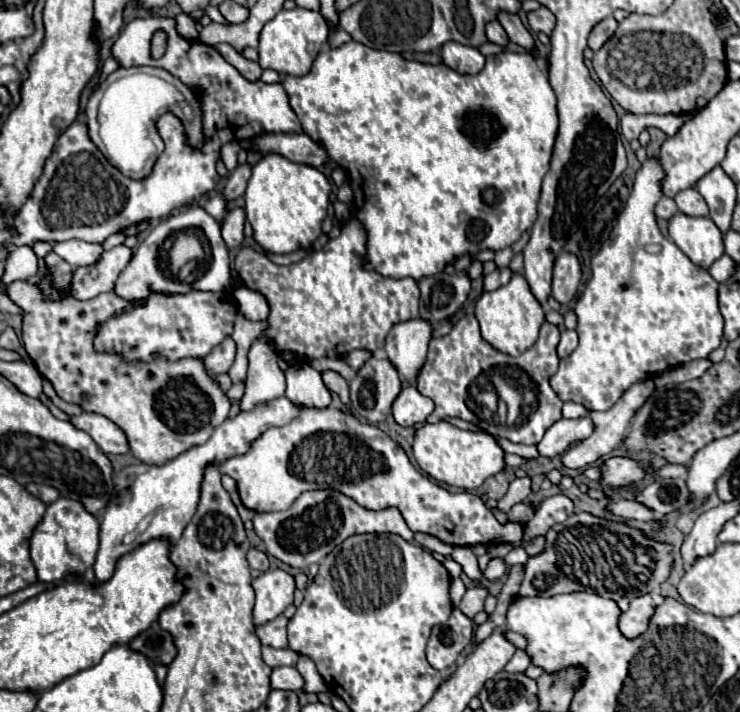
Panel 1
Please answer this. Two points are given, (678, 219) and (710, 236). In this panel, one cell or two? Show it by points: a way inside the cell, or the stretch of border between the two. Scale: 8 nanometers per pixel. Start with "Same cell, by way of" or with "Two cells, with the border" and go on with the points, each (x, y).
Same cell, by way of (677, 227)

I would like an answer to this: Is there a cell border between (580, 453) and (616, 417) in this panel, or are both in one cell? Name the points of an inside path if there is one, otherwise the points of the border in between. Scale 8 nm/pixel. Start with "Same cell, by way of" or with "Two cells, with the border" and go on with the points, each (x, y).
Same cell, by way of (599, 434)

